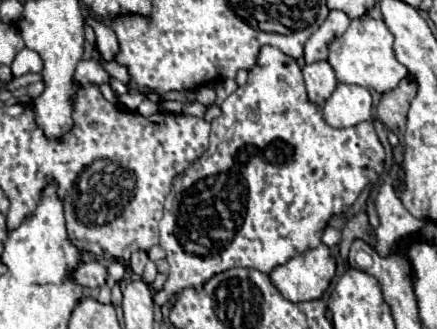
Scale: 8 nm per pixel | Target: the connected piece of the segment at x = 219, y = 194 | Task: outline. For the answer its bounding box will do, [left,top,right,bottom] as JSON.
[152,47,384,305]

